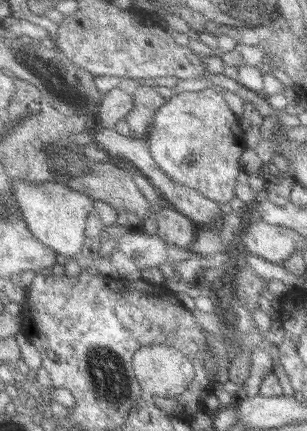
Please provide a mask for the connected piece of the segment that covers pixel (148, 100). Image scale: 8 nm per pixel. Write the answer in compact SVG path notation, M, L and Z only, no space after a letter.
M141 84L132 96L135 105L125 121L129 125L130 136L136 139L146 139L156 112L167 101L167 98L160 95L158 88Z

